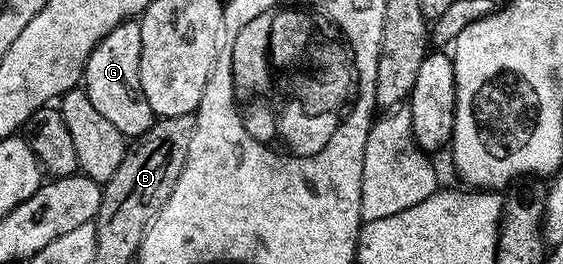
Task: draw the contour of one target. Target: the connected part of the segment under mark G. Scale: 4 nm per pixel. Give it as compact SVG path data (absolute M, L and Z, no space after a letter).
M133 19L124 21L114 31L110 31L96 45L90 55L84 75L82 88L88 94L90 103L118 131L122 131L125 139L135 139L154 123L154 114L150 103L146 103L146 95L140 82L140 52L142 51L142 35L140 22Z

